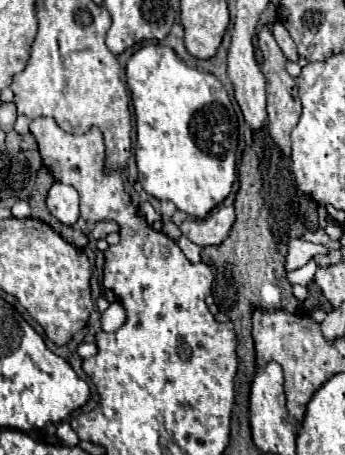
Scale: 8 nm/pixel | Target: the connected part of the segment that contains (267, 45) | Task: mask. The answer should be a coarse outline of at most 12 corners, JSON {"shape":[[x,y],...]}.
{"shape":[[262,26],[268,130],[284,156],[302,104],[286,58]]}

